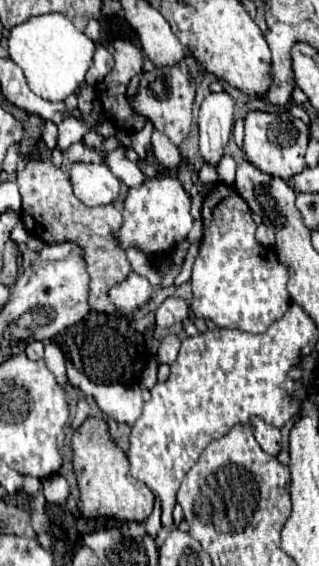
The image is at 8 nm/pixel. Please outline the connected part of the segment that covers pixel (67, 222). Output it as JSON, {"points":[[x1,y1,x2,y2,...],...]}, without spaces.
{"points":[[43,141,37,143,35,153,39,153,39,159,37,161,29,159,25,169,17,173,17,185,23,199,21,211,23,225,31,237,37,237,47,245,57,245,61,241,77,241,77,245,81,245,85,253,85,265,91,277,89,283,91,309,115,315,117,309,113,309,113,303,109,301,109,289,117,285,117,281,125,281,125,277,131,273,131,265,125,257,125,251,113,241,113,233,121,225,121,213,115,209,115,205,101,207,83,205,73,195,69,177,61,169,53,167,51,151,45,147]]}

